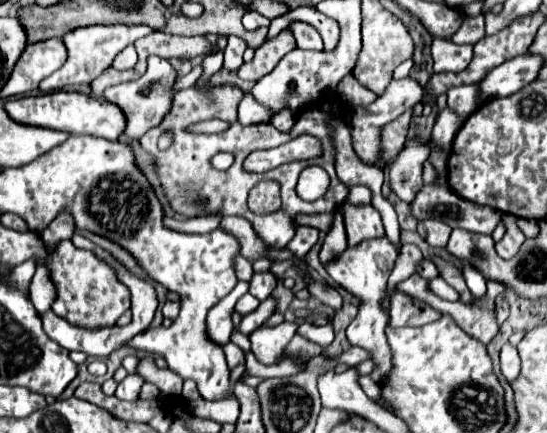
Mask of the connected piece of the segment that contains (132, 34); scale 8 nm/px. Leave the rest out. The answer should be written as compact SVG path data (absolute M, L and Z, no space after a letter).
M95 25L95 27L81 27L79 31L69 31L63 37L63 43L69 51L69 59L67 63L55 71L53 75L49 75L47 79L43 79L39 83L41 93L51 93L51 91L59 91L67 85L81 85L81 83L91 83L93 79L97 79L107 67L111 67L113 59L117 53L121 53L127 45L133 45L137 39L153 33L155 29L149 25Z

